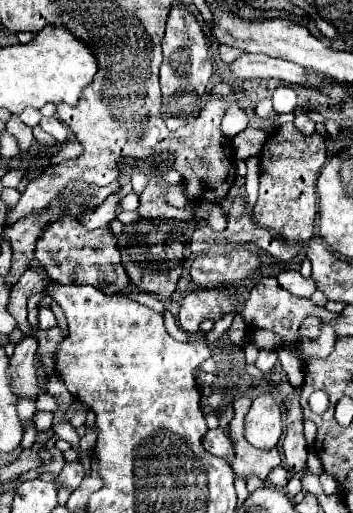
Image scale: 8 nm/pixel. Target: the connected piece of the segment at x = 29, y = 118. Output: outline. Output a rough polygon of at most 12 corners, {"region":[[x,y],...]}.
{"region":[[25,108],[21,120],[35,128],[39,124],[41,112],[35,108]]}

